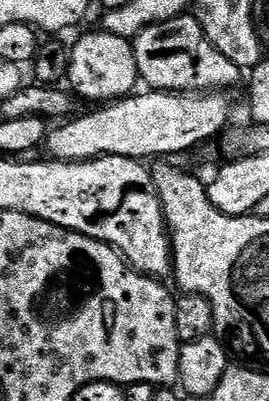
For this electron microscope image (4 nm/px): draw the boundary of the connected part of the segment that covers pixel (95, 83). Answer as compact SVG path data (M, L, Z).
M100 29L87 32L69 51L68 83L68 90L78 100L90 99L93 105L104 105L134 94L139 87L139 76L132 42Z

